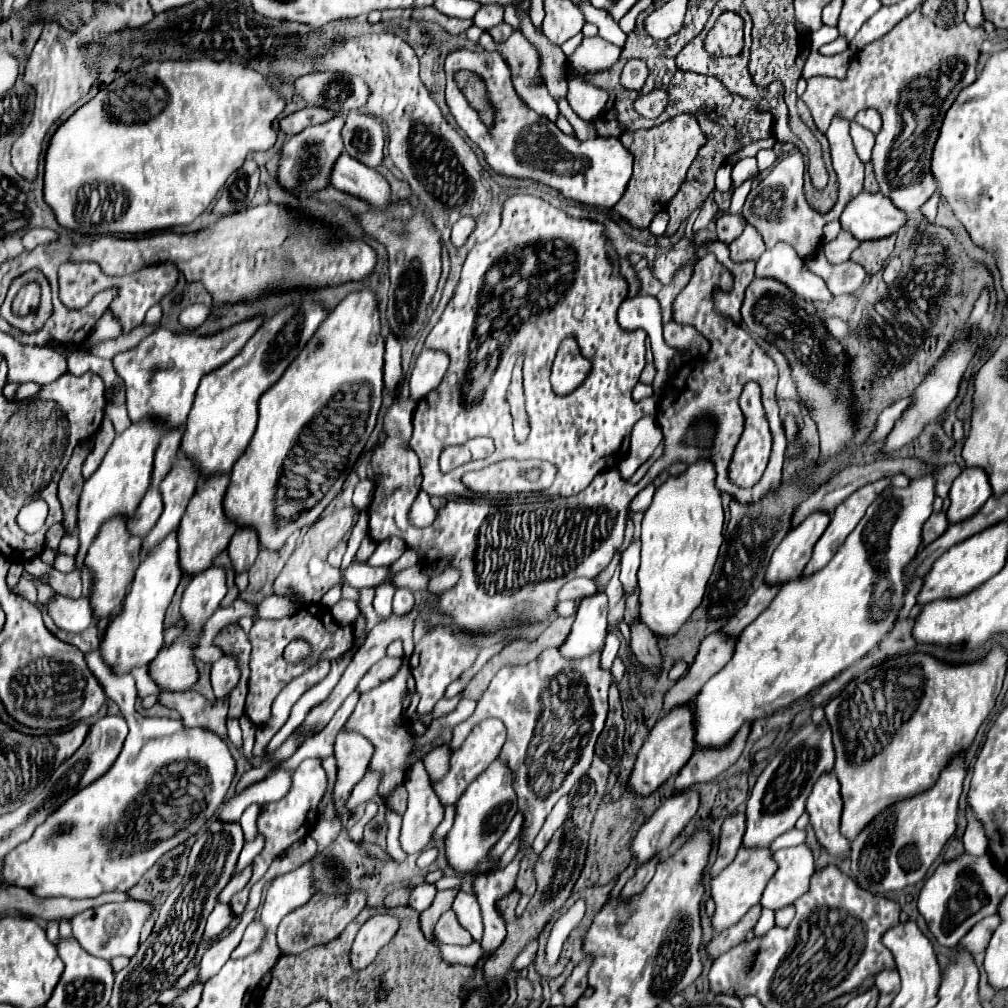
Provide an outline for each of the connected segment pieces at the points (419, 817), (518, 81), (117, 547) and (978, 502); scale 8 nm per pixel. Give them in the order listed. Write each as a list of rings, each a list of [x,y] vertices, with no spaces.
[[[421,760],[405,774],[405,788],[409,800],[403,814],[401,846],[407,854],[419,854],[433,840],[433,832],[443,820],[445,808],[431,790],[429,776]]]
[[[483,32],[479,44],[483,46],[483,50],[499,52],[499,54],[501,54],[501,58],[505,60],[505,64],[507,64],[509,70],[511,70],[511,80],[513,80],[513,86],[515,86],[517,96],[519,96],[531,110],[535,110],[537,114],[547,116],[547,118],[551,118],[551,120],[555,122],[555,118],[559,116],[559,108],[557,108],[557,102],[549,96],[547,88],[543,86],[543,78],[541,78],[541,72],[539,72],[539,68],[541,68],[541,54],[539,54],[539,50],[537,50],[535,46],[531,46],[531,42],[527,42],[521,32],[513,32],[513,36],[511,36],[505,44],[493,42],[493,38],[491,38],[487,32]]]
[[[113,516],[111,520],[107,520],[103,524],[103,528],[99,530],[99,536],[89,546],[85,564],[89,566],[89,570],[93,570],[91,606],[99,620],[109,616],[111,612],[115,612],[121,606],[121,602],[125,598],[125,590],[131,584],[133,574],[139,566],[139,548],[141,548],[141,538],[129,534],[125,516]]]
[[[963,468],[949,492],[949,522],[955,524],[963,518],[971,518],[971,514],[975,514],[975,510],[979,510],[979,506],[983,506],[983,502],[987,502],[991,494],[993,492],[987,480],[987,472],[983,468]]]

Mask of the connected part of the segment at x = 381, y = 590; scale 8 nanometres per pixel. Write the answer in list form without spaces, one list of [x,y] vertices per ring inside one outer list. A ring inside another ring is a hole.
[[[385,582],[383,586],[377,586],[375,590],[377,590],[377,594],[375,594],[373,606],[375,606],[377,614],[385,620],[385,618],[389,618],[389,616],[393,614],[393,610],[391,610],[391,600],[393,600],[395,588],[393,588],[389,582]]]

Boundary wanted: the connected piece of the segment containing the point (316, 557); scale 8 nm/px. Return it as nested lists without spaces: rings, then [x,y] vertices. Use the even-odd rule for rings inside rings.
[[[349,508],[349,510],[337,510],[337,512],[333,512],[331,516],[323,516],[321,520],[317,520],[317,522],[309,528],[309,532],[305,534],[303,542],[295,548],[295,552],[291,554],[291,558],[287,560],[287,564],[283,566],[281,574],[279,574],[277,580],[275,580],[273,590],[275,590],[277,596],[283,596],[283,594],[287,594],[289,590],[293,590],[293,592],[297,592],[305,602],[319,602],[321,596],[323,596],[331,586],[335,586],[335,584],[339,582],[341,570],[329,566],[327,554],[329,554],[329,550],[331,550],[337,542],[341,542],[341,538],[351,530],[351,526],[353,526],[353,514],[355,514],[353,508]]]

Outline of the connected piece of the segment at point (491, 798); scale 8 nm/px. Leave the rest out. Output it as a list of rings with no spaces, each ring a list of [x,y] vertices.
[[[495,758],[467,788],[467,792],[457,802],[457,816],[451,832],[445,838],[445,850],[449,866],[457,872],[471,872],[477,862],[497,844],[497,840],[507,830],[509,822],[517,812],[517,796],[513,790],[513,776],[509,766]]]

